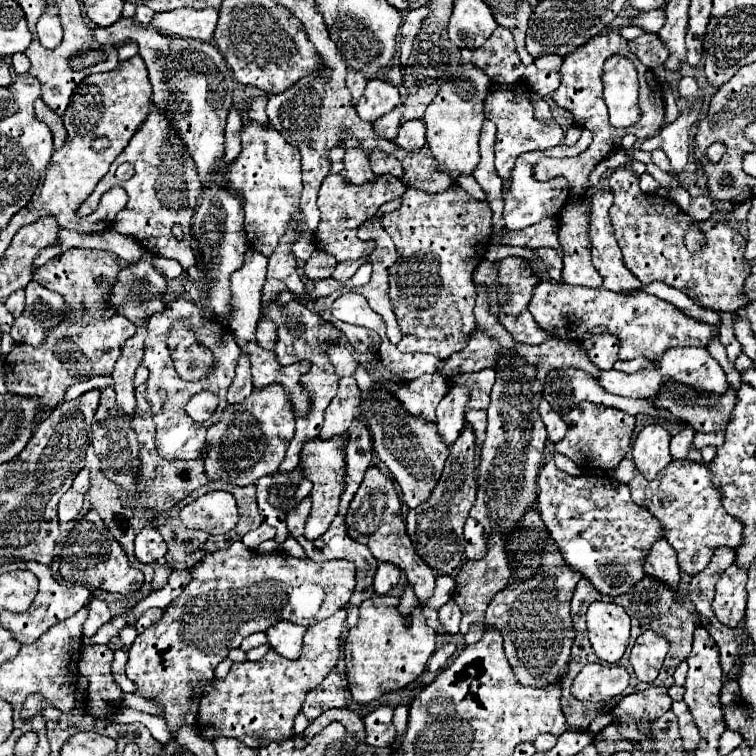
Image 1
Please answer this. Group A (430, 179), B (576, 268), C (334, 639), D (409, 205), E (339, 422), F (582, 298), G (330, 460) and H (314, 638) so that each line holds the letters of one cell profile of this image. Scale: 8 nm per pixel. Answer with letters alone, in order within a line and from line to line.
A
B
C H
D
E
F
G

